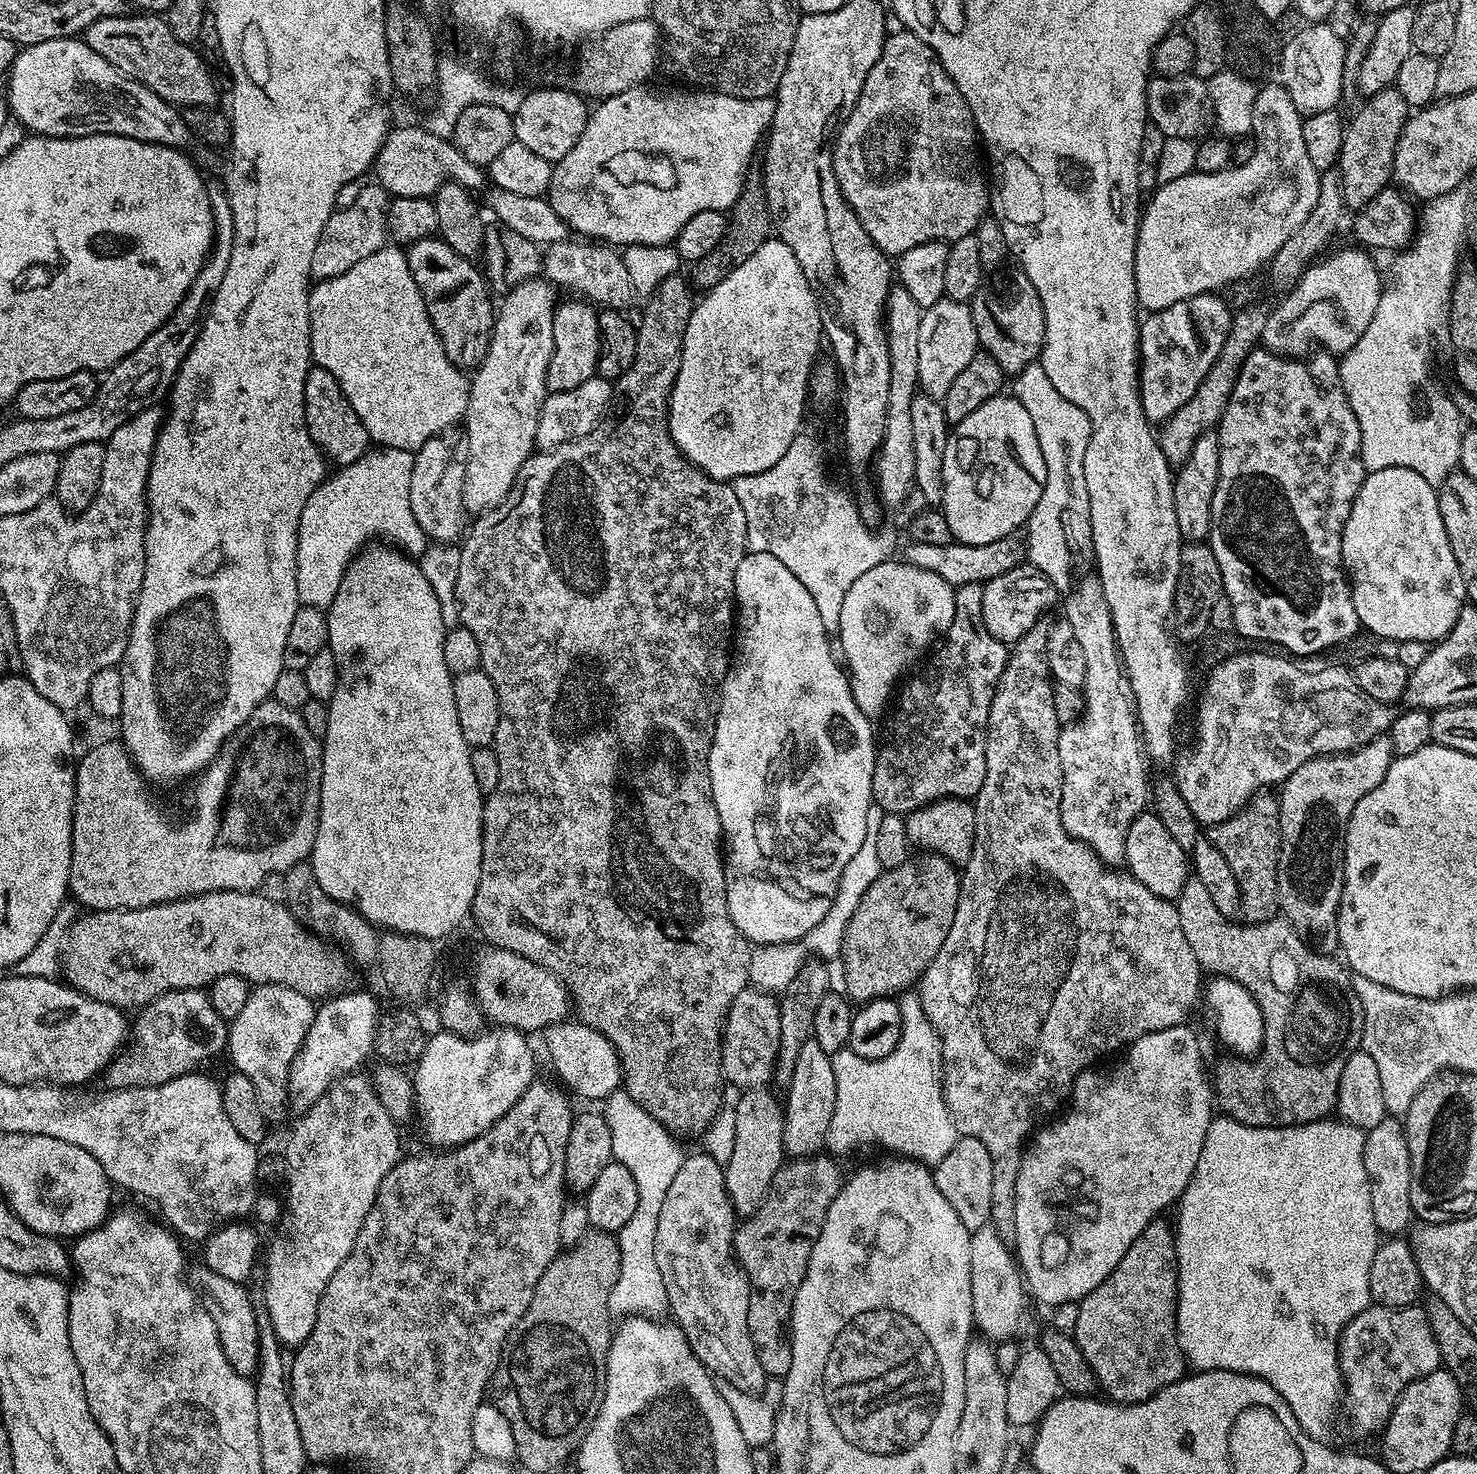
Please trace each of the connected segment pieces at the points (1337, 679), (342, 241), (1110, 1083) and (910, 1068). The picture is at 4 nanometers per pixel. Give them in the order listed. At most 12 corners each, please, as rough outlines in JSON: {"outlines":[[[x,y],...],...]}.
{"outlines":[[[1249,650],[1212,668],[1196,752],[1200,826],[1315,756],[1389,731],[1349,669]],[[363,185],[314,246],[321,281],[370,258],[390,236],[390,197]],[[1200,1040],[1081,1071],[1020,1158],[1014,1255],[1075,1305],[1179,1201]],[[901,995],[886,1058],[834,1063],[824,1148],[935,1166],[958,1133],[940,1036]]]}

